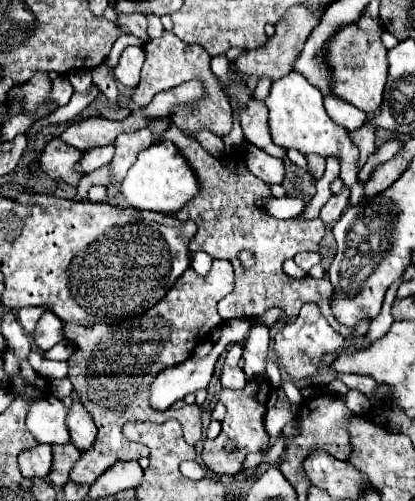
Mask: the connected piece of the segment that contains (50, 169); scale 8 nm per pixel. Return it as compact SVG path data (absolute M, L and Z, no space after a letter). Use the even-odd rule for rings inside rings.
M53 139L53 141L45 147L39 163L41 163L43 171L47 171L53 179L61 179L61 181L65 181L65 183L77 185L83 175L79 175L79 173L73 169L73 165L81 159L81 155L83 155L83 153L81 153L79 149L75 149L75 147L71 147L71 145L65 145L61 139Z

